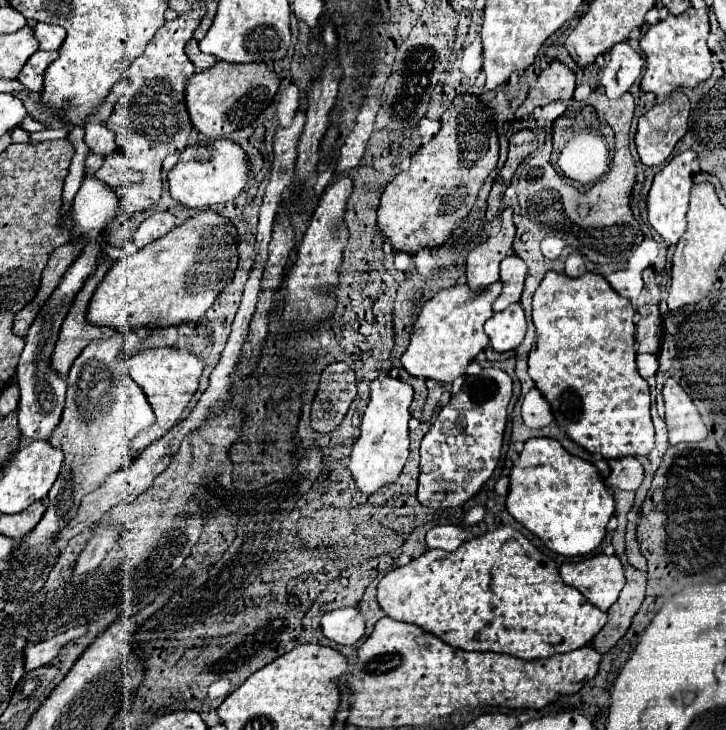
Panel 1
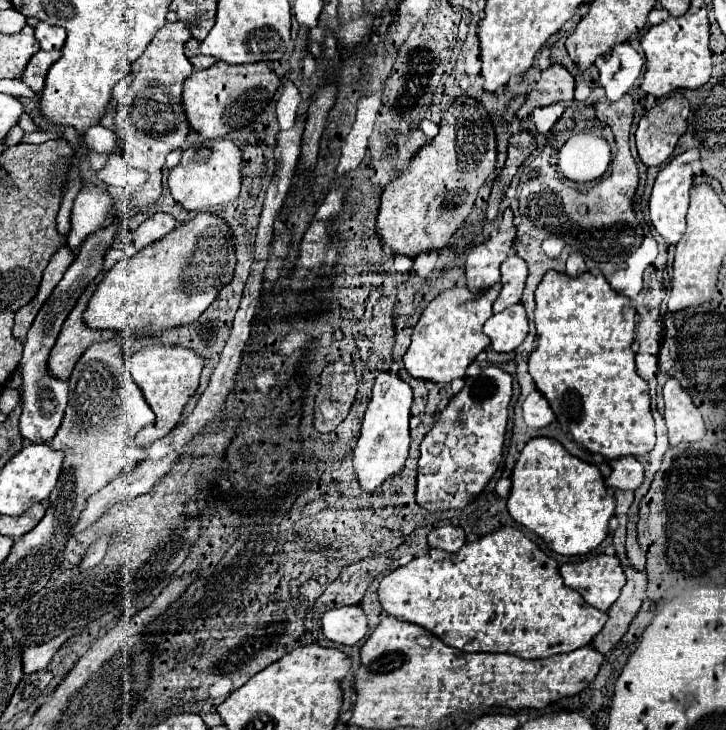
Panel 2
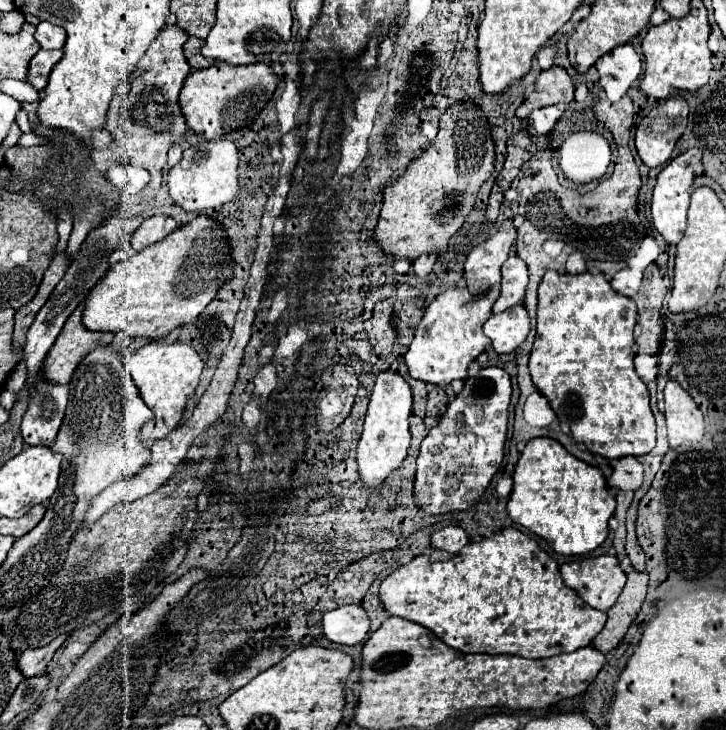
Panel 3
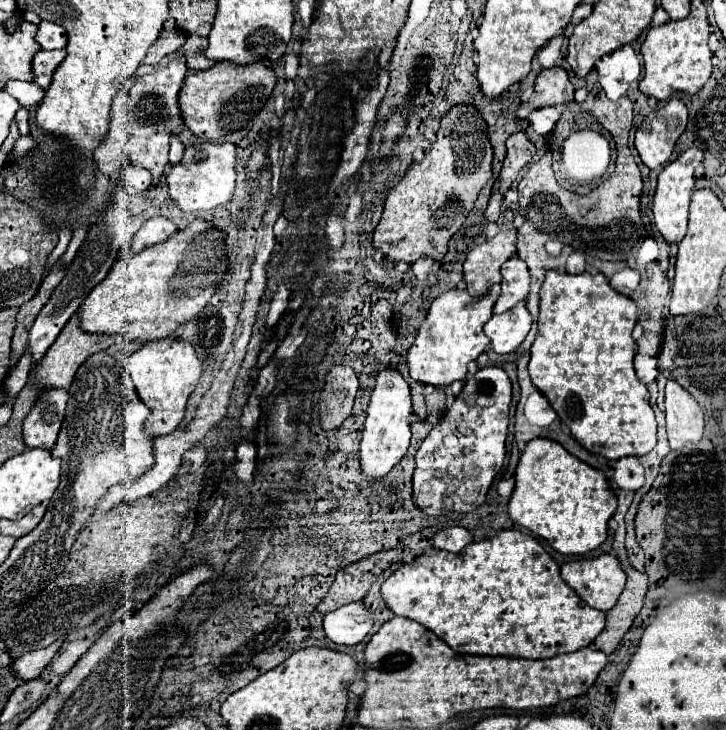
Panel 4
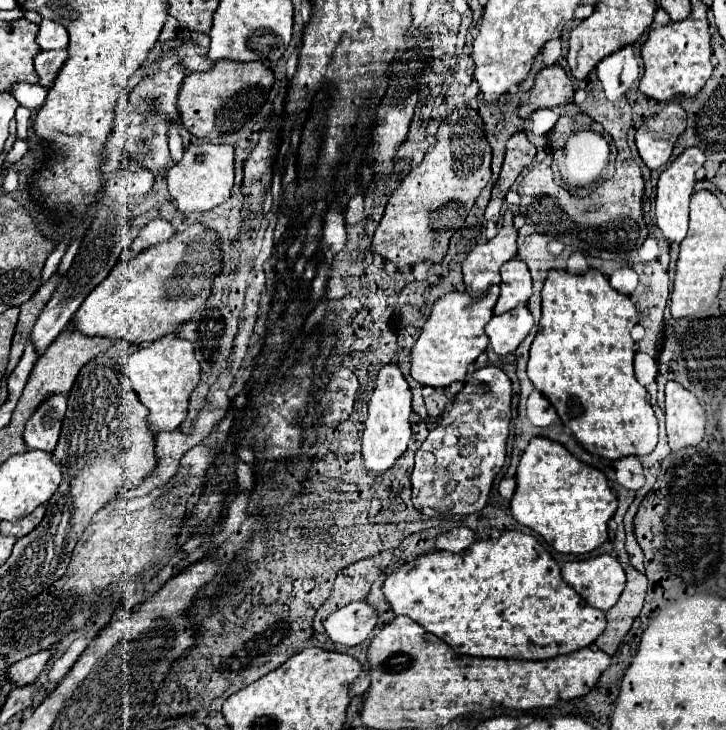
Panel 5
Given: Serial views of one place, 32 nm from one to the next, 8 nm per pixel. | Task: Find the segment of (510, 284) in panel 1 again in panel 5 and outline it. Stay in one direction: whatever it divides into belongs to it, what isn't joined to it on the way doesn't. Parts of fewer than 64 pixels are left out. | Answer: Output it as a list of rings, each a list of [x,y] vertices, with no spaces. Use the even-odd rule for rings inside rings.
[[[512,258],[502,266],[502,294],[494,306],[494,314],[504,314],[512,308],[516,308],[518,304],[526,304],[528,298],[532,296],[532,278],[528,272],[528,266],[518,260]]]

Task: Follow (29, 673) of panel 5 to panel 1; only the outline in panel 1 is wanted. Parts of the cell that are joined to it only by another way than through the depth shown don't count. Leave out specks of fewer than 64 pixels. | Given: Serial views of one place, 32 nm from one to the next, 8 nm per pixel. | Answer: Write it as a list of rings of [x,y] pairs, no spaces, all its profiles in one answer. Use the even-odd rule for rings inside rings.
[[[86,624],[78,626],[78,628],[70,628],[70,630],[46,640],[46,642],[40,642],[40,644],[34,644],[34,646],[26,646],[26,650],[24,650],[24,668],[26,668],[26,672],[36,670],[40,666],[48,666],[54,660],[54,656],[60,652],[60,648],[64,644],[68,644],[72,638],[82,636],[86,632],[86,628],[88,628]]]

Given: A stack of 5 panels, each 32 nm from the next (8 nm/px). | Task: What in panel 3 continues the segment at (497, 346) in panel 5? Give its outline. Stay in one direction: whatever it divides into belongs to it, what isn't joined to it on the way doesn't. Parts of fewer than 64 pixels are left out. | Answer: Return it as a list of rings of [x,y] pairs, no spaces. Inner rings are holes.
[[[514,306],[502,314],[494,314],[484,324],[484,334],[492,340],[498,354],[514,352],[530,332],[530,318],[524,306]]]

